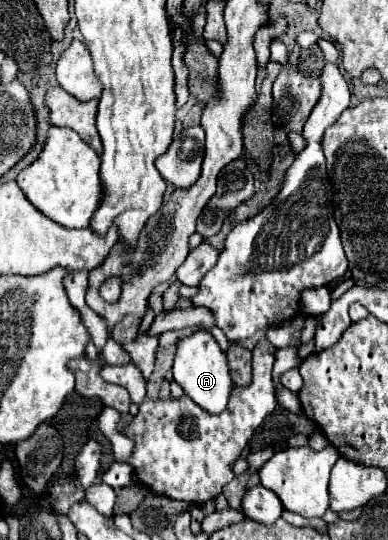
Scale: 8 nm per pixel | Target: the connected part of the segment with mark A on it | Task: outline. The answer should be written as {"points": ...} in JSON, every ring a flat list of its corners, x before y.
{"points":[[195,331,193,335,181,337,177,341,175,359,173,359,173,381,181,385,187,397,191,397,199,407,203,407,209,413,221,413,227,407,229,391,233,387,233,381,229,377,229,365,227,359,217,345,215,337,209,331]]}

